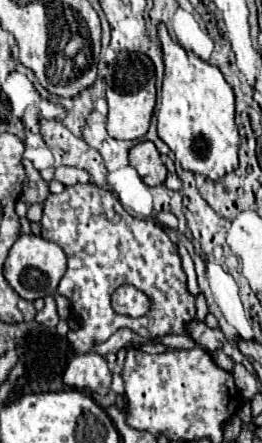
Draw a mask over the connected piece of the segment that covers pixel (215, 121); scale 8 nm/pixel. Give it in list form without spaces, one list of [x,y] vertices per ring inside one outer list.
[[[165,23],[157,25],[157,37],[161,43],[165,77],[161,91],[161,107],[157,111],[157,131],[163,143],[175,153],[183,169],[201,173],[209,179],[219,179],[221,175],[237,167],[239,133],[235,127],[235,99],[233,89],[223,79],[221,71],[193,51],[183,49],[167,33]]]

